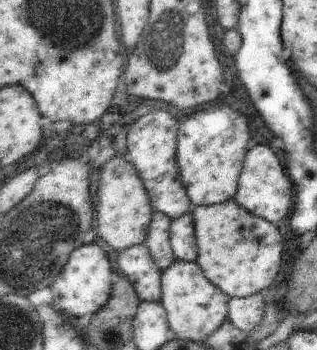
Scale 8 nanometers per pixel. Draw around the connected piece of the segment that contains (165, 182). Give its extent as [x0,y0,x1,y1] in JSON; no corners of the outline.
[123,110,193,220]

